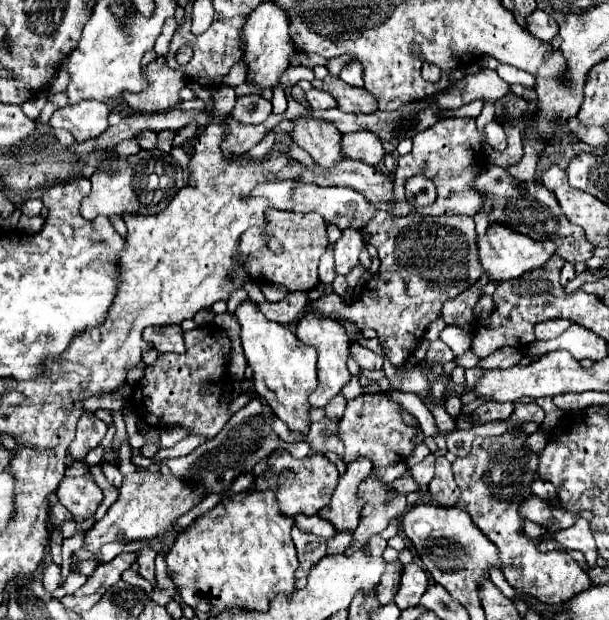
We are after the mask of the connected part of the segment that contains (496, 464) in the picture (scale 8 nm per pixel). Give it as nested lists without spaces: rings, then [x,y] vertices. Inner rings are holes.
[[[518,426],[502,436],[488,436],[486,440],[476,440],[468,456],[458,458],[454,466],[454,478],[462,490],[460,500],[454,504],[466,510],[472,522],[500,548],[500,560],[504,560],[504,578],[512,588],[522,590],[548,604],[564,602],[584,588],[590,586],[588,574],[576,564],[572,556],[564,552],[538,550],[538,542],[524,534],[526,518],[518,512],[524,498],[532,494],[530,482],[538,478],[540,456],[528,450],[528,434],[518,432]]]

